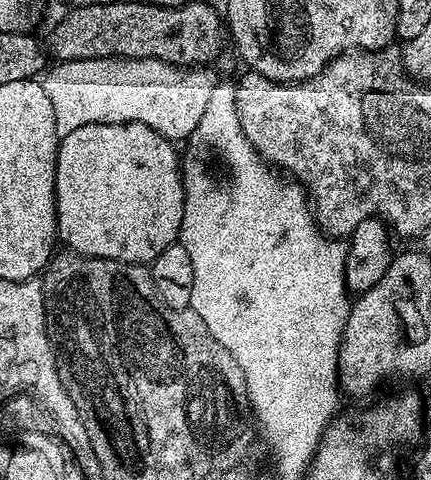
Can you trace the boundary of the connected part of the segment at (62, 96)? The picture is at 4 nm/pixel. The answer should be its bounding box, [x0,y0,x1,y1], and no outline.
[42,57,218,143]

